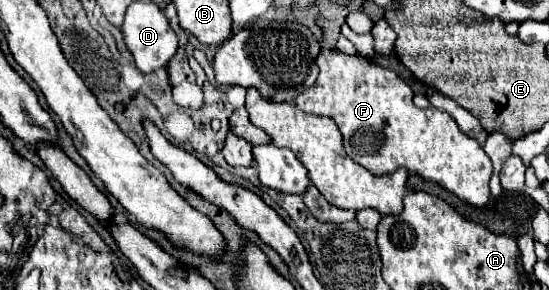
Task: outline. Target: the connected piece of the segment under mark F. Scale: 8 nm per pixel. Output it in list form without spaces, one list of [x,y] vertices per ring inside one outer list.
[[[322,48],[316,58],[316,64],[320,68],[318,80],[312,88],[304,90],[304,94],[296,98],[296,104],[306,114],[332,118],[342,132],[344,150],[354,162],[358,162],[360,166],[378,176],[392,174],[396,168],[404,166],[410,172],[420,174],[424,180],[438,182],[440,186],[444,186],[470,206],[482,208],[488,202],[490,198],[488,180],[492,176],[492,162],[484,148],[474,138],[466,136],[450,114],[436,110],[432,106],[426,110],[416,108],[412,102],[414,92],[410,90],[410,86],[402,78],[398,78],[392,70],[380,68],[366,56],[350,56],[336,48]]]

